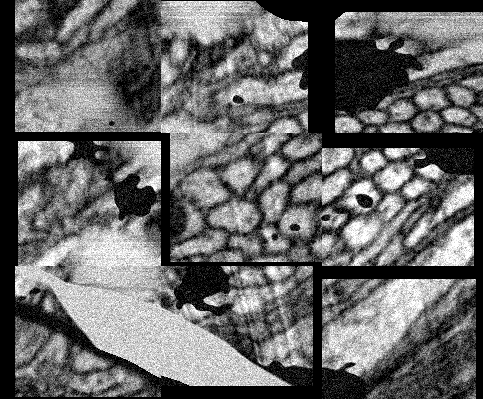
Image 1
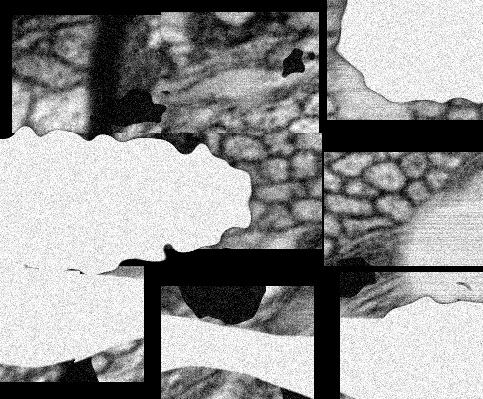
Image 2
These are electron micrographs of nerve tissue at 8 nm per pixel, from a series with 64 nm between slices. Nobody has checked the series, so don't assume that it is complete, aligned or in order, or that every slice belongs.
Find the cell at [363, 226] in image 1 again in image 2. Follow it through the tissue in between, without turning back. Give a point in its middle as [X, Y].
[396, 207]

